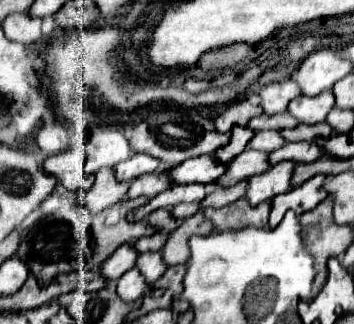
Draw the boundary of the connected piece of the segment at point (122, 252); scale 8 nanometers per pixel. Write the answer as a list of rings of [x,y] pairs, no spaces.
[[[121,246],[117,248],[99,268],[97,272],[107,280],[107,282],[115,282],[119,280],[127,270],[131,270],[135,266],[137,260],[137,252],[131,246]]]

